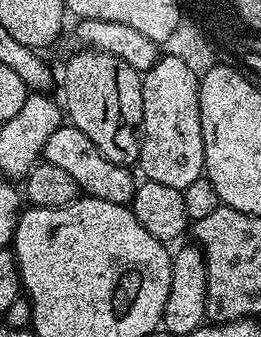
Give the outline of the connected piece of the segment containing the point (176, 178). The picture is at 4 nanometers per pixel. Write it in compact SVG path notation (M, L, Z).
M160 56L155 66L147 73L142 74L143 83L143 127L141 130L141 144L139 146L138 168L143 168L142 176L149 181L157 183L165 183L165 187L173 187L174 189L184 189L189 187L189 183L193 183L198 177L204 176L203 167L203 136L201 135L201 107L199 106L199 77L197 73L191 70L191 65L187 61L182 61L179 57Z

